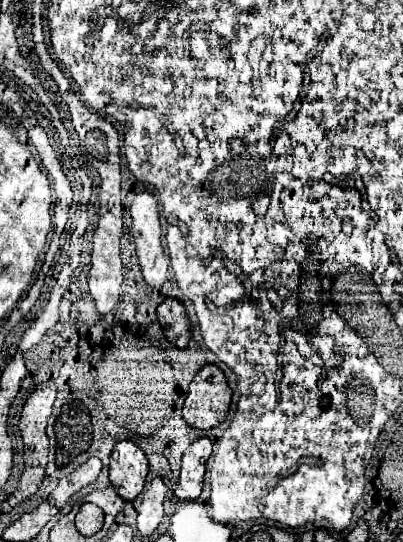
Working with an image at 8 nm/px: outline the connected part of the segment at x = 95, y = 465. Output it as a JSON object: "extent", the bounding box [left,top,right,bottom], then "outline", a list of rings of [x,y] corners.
{"extent":[52,458,102,506],"outline":[[[90,458],[88,462],[84,462],[78,470],[74,470],[70,476],[66,476],[66,478],[62,478],[60,482],[58,482],[58,488],[52,492],[52,504],[54,506],[62,506],[62,504],[66,504],[66,500],[74,494],[74,492],[78,492],[78,490],[82,490],[84,486],[90,486],[96,478],[98,478],[98,474],[100,474],[100,468],[102,468],[102,462],[98,460],[98,458]]]}

